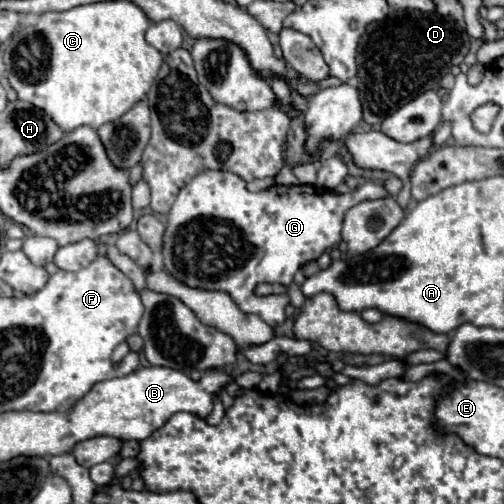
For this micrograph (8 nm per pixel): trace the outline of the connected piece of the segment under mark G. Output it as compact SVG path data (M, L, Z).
M204 170L180 190L170 208L162 248L164 266L192 288L228 292L242 312L258 314L268 326L276 328L286 320L284 308L290 304L288 294L258 298L252 292L254 286L258 282L290 286L294 274L304 264L318 260L342 240L340 230L348 208L386 196L386 188L374 182L366 182L348 194L304 184L274 184L268 190L250 192L244 180L232 172Z

